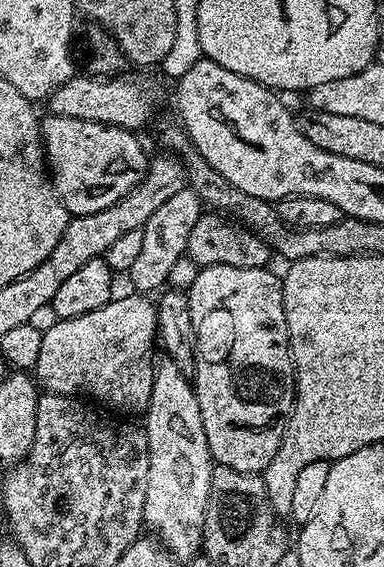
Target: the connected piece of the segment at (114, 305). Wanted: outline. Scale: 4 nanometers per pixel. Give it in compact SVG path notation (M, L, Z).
M130 295L120 300L119 297L113 298L101 306L101 310L81 314L81 318L56 319L55 324L43 328L41 355L33 370L40 389L76 398L91 395L92 401L100 400L95 402L108 404L119 414L146 413L153 378L150 374L139 376L139 367L152 363L151 351L157 348L158 324L155 304L147 301L150 299L146 295Z

